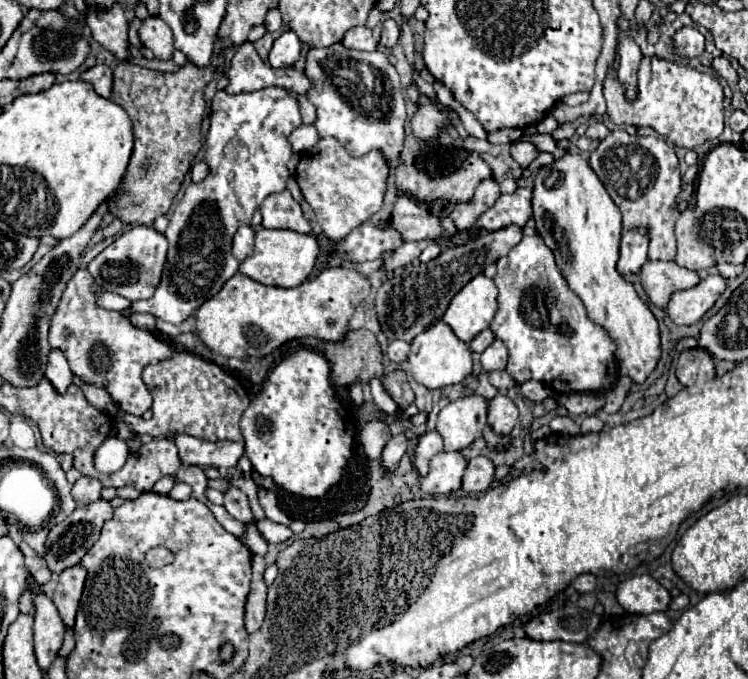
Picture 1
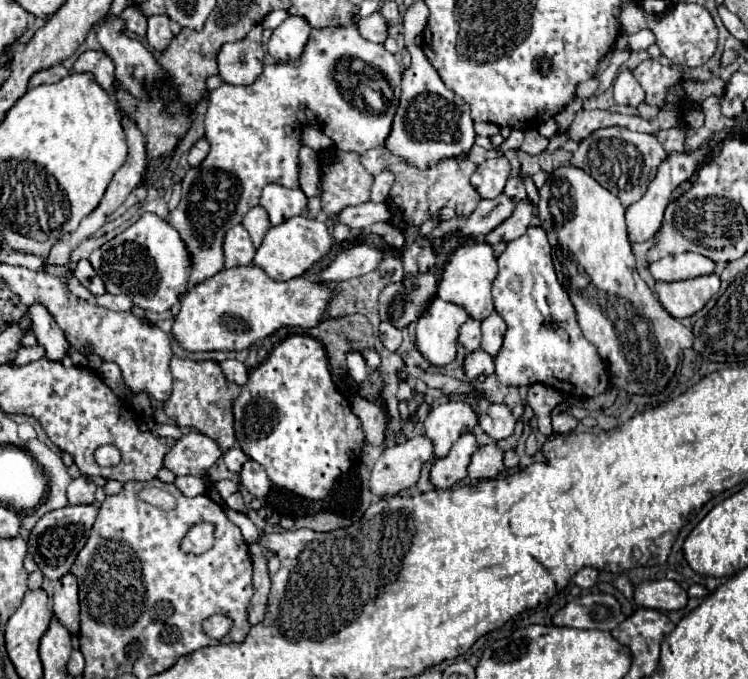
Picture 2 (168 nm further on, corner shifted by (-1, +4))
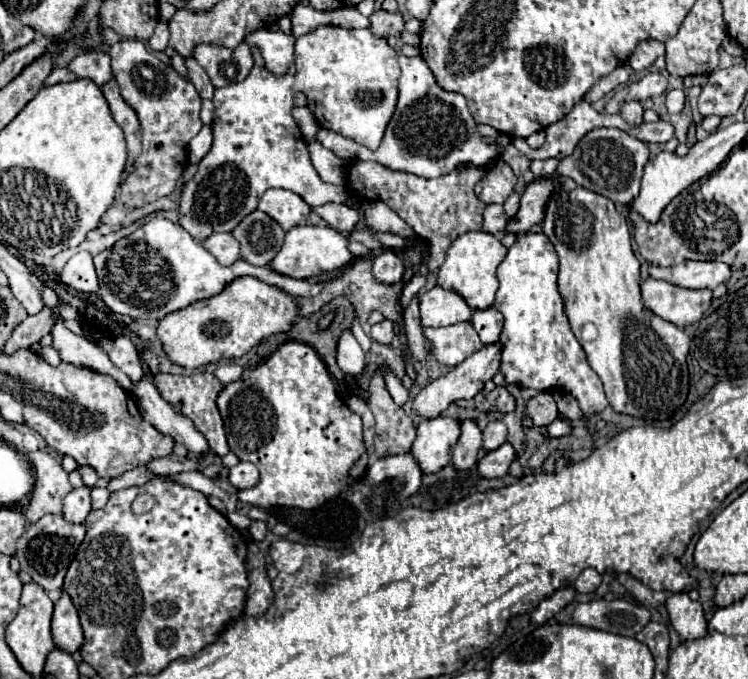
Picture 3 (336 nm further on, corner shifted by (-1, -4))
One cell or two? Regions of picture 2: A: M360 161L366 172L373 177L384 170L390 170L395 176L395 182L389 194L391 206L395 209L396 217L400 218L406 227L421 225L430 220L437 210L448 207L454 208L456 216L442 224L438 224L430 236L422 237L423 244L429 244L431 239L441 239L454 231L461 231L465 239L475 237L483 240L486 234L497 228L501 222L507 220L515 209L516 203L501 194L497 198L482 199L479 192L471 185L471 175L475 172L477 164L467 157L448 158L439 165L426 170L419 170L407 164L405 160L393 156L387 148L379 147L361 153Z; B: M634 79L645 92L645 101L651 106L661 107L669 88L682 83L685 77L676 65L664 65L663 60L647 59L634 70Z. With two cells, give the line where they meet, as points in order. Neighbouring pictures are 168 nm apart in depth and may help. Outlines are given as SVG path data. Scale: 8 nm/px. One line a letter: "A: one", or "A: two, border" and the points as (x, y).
A: two, border (482, 199), (466, 217), (456, 216)
B: one

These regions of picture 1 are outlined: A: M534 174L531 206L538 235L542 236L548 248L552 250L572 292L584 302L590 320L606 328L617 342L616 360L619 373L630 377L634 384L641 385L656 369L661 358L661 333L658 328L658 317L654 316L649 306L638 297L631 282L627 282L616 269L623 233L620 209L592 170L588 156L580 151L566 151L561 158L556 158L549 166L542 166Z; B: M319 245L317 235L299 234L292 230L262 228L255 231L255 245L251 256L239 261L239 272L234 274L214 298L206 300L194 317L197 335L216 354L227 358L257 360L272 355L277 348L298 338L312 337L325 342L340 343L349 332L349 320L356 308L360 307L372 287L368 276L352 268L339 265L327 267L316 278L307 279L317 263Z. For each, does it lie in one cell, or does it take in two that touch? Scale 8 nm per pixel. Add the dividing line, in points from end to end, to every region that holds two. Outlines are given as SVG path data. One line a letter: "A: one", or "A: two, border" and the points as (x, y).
A: one
B: two, border (239, 272), (266, 285), (281, 287), (294, 287), (306, 279)

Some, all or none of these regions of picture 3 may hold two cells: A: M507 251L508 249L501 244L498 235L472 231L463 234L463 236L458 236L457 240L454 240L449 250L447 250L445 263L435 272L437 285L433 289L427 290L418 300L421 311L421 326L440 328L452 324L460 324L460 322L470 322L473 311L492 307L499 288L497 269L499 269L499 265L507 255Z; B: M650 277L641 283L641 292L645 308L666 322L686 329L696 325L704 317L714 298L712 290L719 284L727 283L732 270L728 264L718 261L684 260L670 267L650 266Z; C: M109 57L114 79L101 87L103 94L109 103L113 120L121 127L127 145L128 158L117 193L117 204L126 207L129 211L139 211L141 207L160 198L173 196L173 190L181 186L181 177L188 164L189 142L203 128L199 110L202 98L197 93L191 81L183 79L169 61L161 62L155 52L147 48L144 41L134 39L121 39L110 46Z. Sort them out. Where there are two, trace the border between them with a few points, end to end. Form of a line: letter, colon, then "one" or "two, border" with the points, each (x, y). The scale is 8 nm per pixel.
A: two, border (437, 285), (455, 291), (474, 310)
B: two, border (650, 277), (662, 279), (680, 287), (709, 288), (711, 290)
C: two, border (114, 79), (122, 99), (136, 114), (141, 132), (141, 151), (132, 171), (123, 177)

